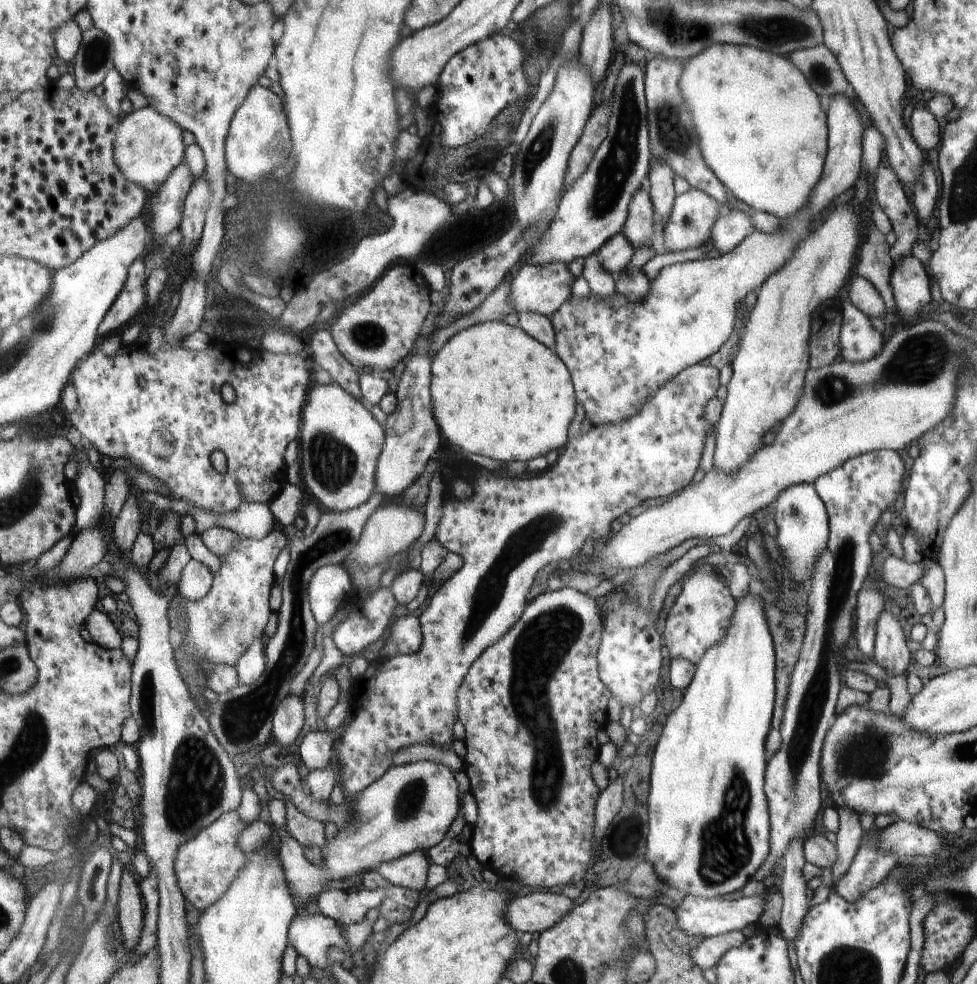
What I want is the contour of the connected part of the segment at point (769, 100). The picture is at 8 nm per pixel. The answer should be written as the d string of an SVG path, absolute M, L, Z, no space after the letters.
M714 44L714 46L710 48L706 48L703 52L700 52L700 55L694 56L694 58L689 59L684 64L683 76L680 78L680 98L684 98L684 102L686 102L686 96L688 96L688 110L694 114L696 112L696 120L694 120L694 124L698 126L700 124L700 130L698 130L698 136L700 136L700 150L702 150L704 155L704 162L708 164L708 168L712 169L712 172L715 172L715 175L719 177L721 181L723 181L724 188L728 189L728 192L732 192L735 202L747 208L749 211L764 211L778 218L790 218L790 216L795 216L798 214L802 208L806 208L808 206L808 202L810 202L810 196L812 196L812 190L816 188L816 184L820 182L820 178L822 178L822 170L824 170L824 162L826 162L826 148L828 148L828 124L826 124L826 112L824 112L823 105L820 104L819 96L816 96L816 91L811 87L810 81L807 79L807 76L804 76L803 72L800 72L799 68L796 68L795 64L792 64L791 60L786 58L786 55L777 55L773 52L768 52L762 50L761 48L751 47L748 45L734 45L734 44Z

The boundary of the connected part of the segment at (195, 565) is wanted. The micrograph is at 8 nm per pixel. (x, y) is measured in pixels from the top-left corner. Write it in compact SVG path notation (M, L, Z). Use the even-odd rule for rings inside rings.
M192 559L183 572L181 596L186 600L204 600L212 592L215 574L208 564Z

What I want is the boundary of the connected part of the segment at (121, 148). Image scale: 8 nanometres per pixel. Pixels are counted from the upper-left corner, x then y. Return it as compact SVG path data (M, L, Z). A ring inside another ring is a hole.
M150 105L125 116L115 149L116 160L128 180L140 184L148 194L158 195L176 168L186 162L188 144L184 140L184 131L178 122L160 114Z

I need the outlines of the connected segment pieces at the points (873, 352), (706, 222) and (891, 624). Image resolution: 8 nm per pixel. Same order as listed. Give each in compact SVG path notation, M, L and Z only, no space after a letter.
M852 301L843 303L843 328L839 335L843 354L848 362L868 362L886 348L883 336L870 323L869 317Z
M691 188L687 192L677 195L668 222L663 225L663 246L667 252L687 250L688 248L698 248L703 244L710 243L712 227L715 226L718 218L718 201L710 198L708 193Z
M883 610L876 620L872 652L875 663L895 676L909 671L912 653L906 645L906 640L897 616Z

